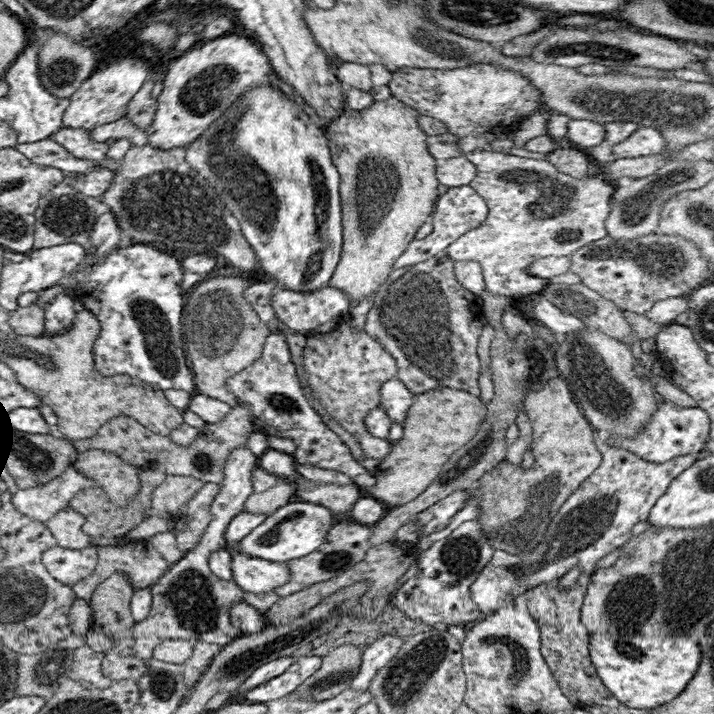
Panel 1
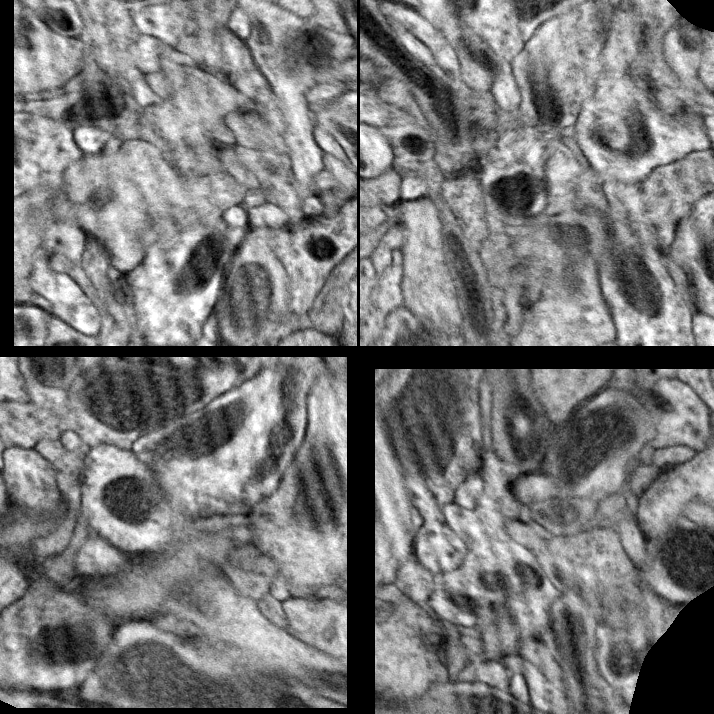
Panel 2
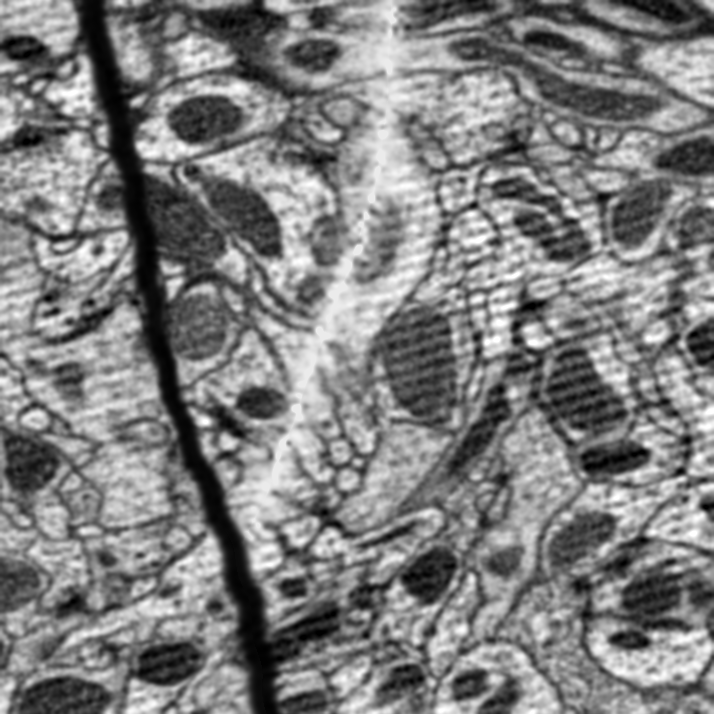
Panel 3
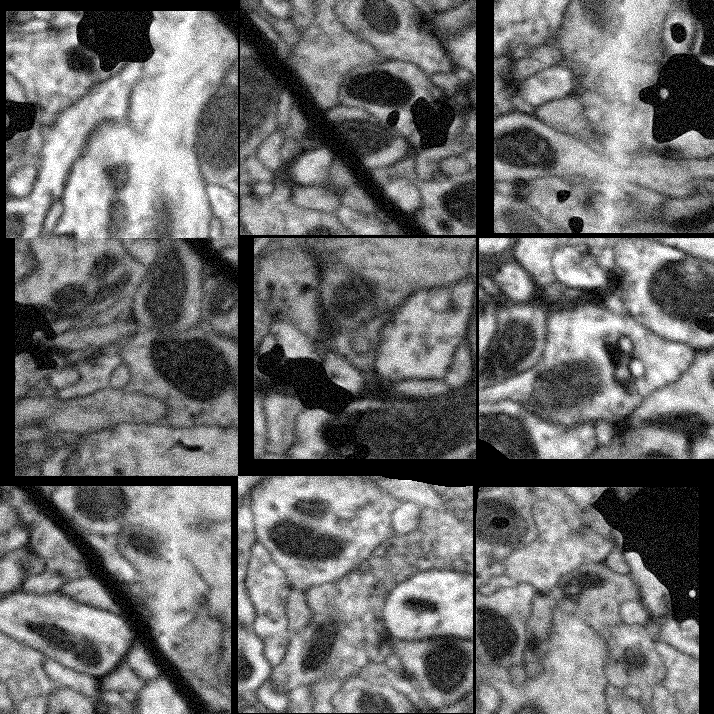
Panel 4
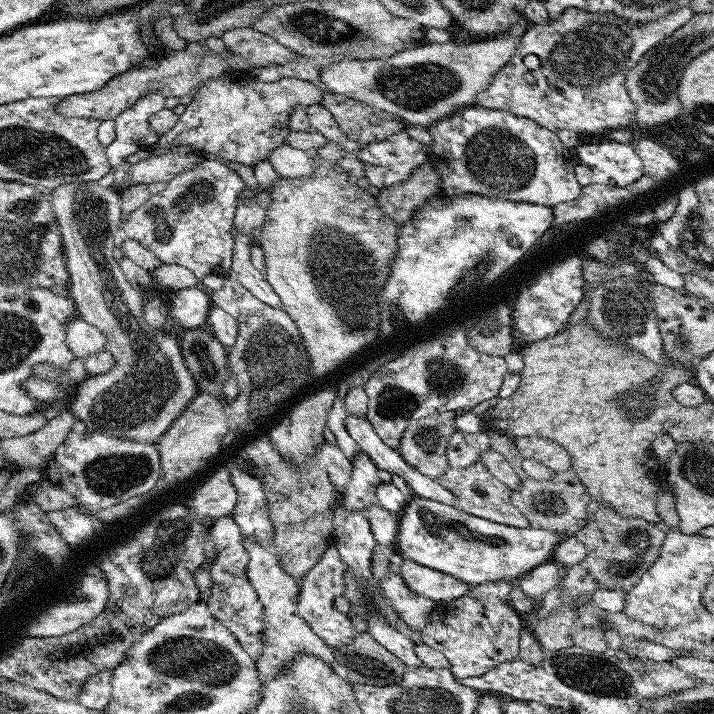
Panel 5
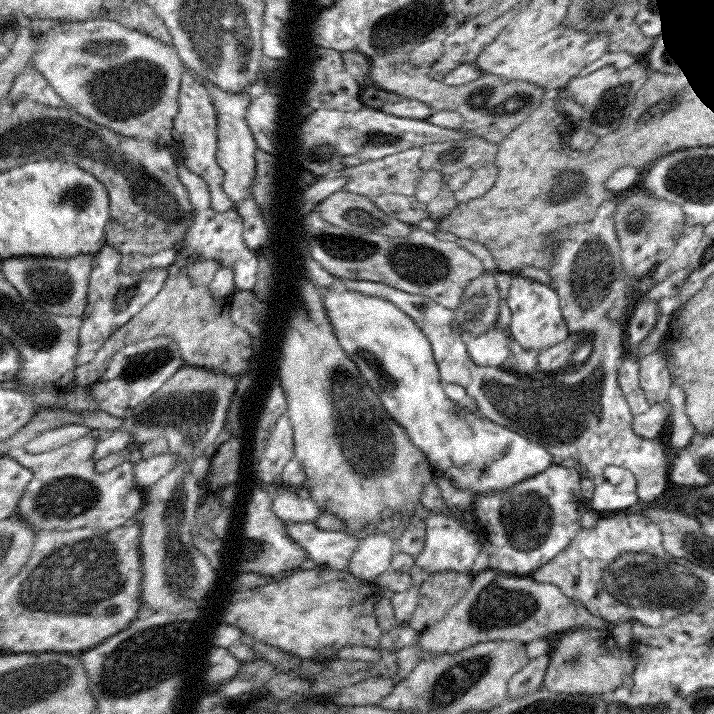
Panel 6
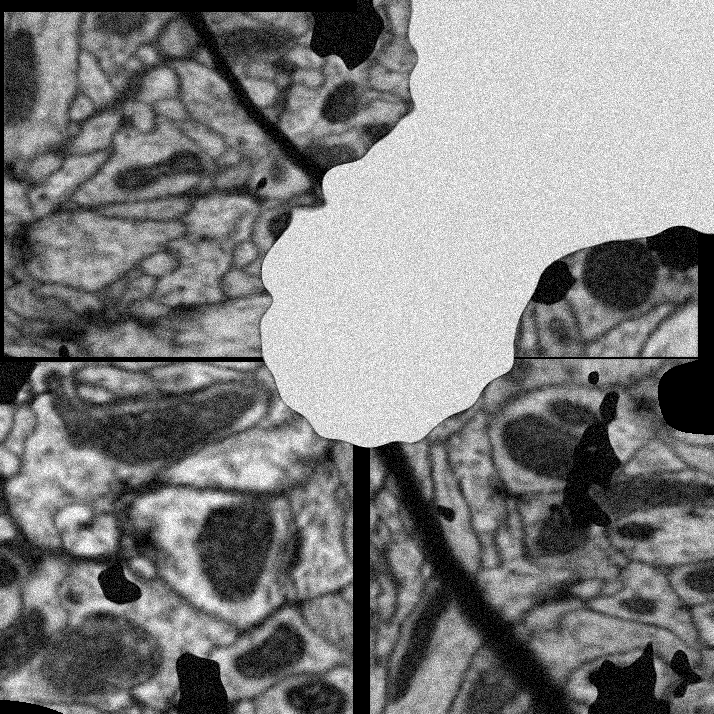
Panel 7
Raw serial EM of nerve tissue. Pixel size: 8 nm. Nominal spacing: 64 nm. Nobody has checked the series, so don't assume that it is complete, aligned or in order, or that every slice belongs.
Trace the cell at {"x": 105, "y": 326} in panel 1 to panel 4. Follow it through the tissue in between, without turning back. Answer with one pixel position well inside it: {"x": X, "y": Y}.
{"x": 420, "y": 339}

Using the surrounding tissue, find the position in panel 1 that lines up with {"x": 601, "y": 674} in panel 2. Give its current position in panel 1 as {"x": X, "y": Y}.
{"x": 686, "y": 193}

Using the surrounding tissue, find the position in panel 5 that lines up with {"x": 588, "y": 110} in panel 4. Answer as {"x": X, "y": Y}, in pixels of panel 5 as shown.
{"x": 339, "y": 133}

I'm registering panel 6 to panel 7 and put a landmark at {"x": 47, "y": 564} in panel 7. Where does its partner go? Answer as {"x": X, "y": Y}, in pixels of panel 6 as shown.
{"x": 655, "y": 506}

